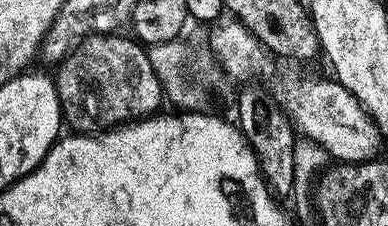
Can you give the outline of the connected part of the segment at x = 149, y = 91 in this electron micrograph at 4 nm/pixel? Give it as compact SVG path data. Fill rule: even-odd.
M96 36L93 37L84 50L72 54L60 66L60 71L54 74L56 88L60 93L63 106L63 117L67 125L72 125L73 131L97 136L111 132L125 124L155 115L161 109L160 101L165 101L166 91L159 76L148 59L147 49L139 41L131 37Z

